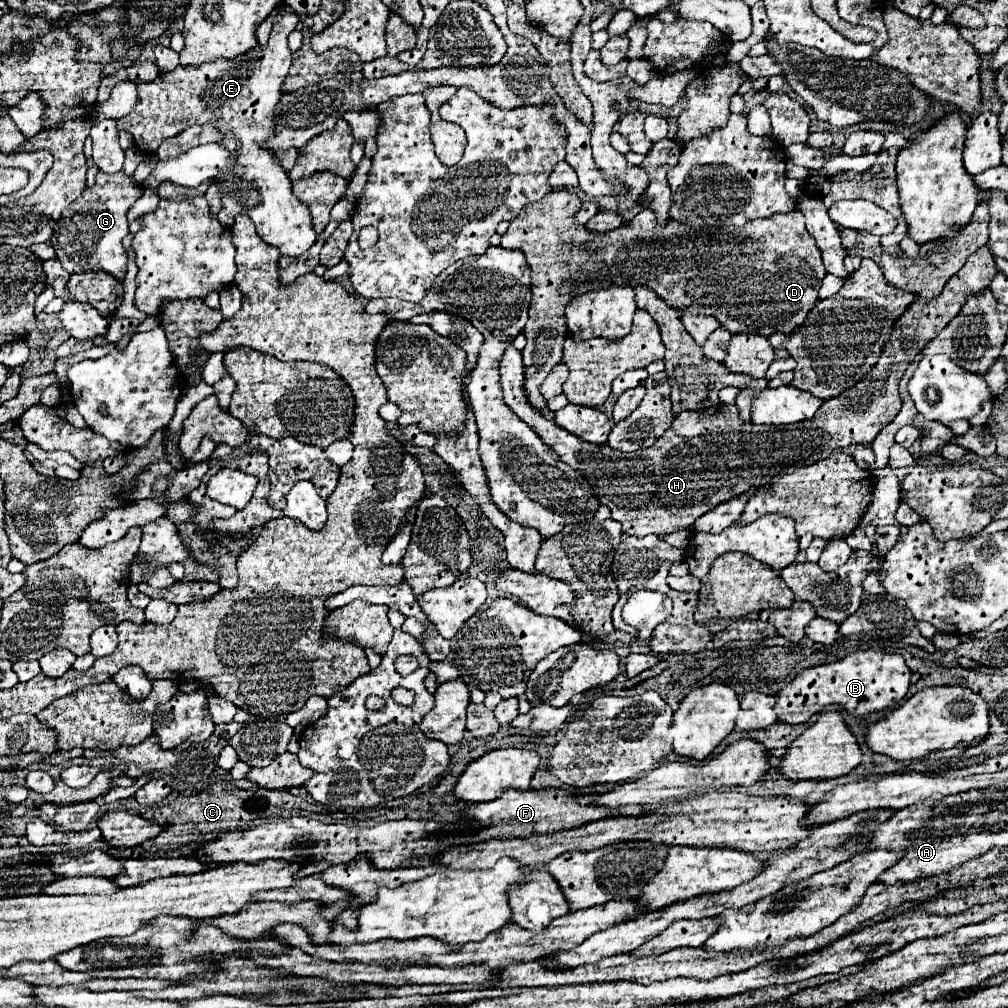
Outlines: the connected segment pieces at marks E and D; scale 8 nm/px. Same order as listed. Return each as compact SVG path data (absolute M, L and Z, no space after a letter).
M288 8L274 24L266 48L256 46L234 60L218 58L202 66L176 66L172 72L158 74L154 82L138 84L138 104L128 116L116 120L116 126L128 130L144 154L156 154L166 138L190 126L210 124L222 130L224 138L220 144L238 158L234 170L226 170L226 174L214 178L222 198L222 210L216 216L218 222L230 228L236 214L248 214L260 238L276 246L282 256L292 258L304 254L316 242L318 234L312 228L310 210L292 194L292 180L274 152L264 148L264 142L274 136L274 108L282 96L280 86L292 64L288 34L296 24L298 16Z
M552 190L548 192L542 200L534 202L534 204L528 204L512 222L510 222L510 228L506 230L506 234L502 234L502 248L518 248L526 254L526 260L528 260L528 266L532 268L532 302L530 302L530 316L528 316L528 322L526 322L526 328L524 328L524 334L528 338L528 344L526 348L522 350L522 356L524 356L524 390L526 390L526 396L528 396L528 402L538 408L538 412L542 416L546 416L548 420L554 420L554 412L552 410L546 410L546 400L544 396L540 394L540 386L544 382L544 378L548 376L548 372L562 360L562 330L566 332L566 324L564 324L564 308L566 304L572 300L572 296L578 296L578 294L584 294L588 290L594 290L594 288L600 288L600 286L608 286L608 284L622 284L622 286L634 286L634 284L646 284L650 288L656 290L656 294L660 298L664 298L672 308L676 310L688 310L692 314L704 314L704 316L714 316L718 322L720 322L720 328L728 330L730 334L762 334L762 336L770 336L774 332L782 332L782 334L792 334L802 322L804 318L808 316L808 312L814 308L816 300L818 300L818 290L820 290L820 284L826 276L826 268L822 266L822 256L818 254L818 246L814 242L814 236L804 228L804 218L802 218L802 212L800 210L792 210L792 212L786 212L786 214L774 214L766 220L754 220L754 222L748 222L746 226L742 228L734 228L734 226L722 226L722 228L688 228L684 224L678 224L674 220L668 220L668 226L666 228L656 228L656 218L650 210L642 210L640 214L636 214L628 224L622 224L620 228L612 230L612 232L606 232L606 234L592 234L588 232L584 226L576 224L574 222L574 214L578 212L578 194L576 192L570 192L570 190Z

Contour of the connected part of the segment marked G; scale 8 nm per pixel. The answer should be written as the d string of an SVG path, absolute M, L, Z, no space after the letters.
M124 170L116 174L98 172L96 184L92 188L84 188L80 198L62 212L62 218L56 222L50 242L56 250L58 260L70 274L84 272L86 268L100 268L110 272L118 280L126 276L128 254L122 246L122 238L128 234L126 214L132 204L142 196L142 192L142 186L138 186L134 178L128 176Z

